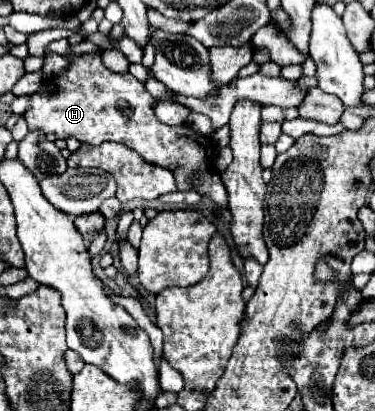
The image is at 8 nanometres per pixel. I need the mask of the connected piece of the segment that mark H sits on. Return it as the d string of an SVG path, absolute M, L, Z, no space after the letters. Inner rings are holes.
M68 39L51 41L47 53L71 55L73 65L67 71L47 83L31 95L31 103L25 111L25 121L29 131L55 133L61 139L75 137L77 141L89 145L101 145L105 141L117 141L137 151L145 161L157 163L175 175L179 191L197 191L201 197L213 201L219 209L227 207L227 191L221 183L219 171L213 167L213 141L211 137L201 137L187 125L169 127L161 123L153 111L153 97L143 87L139 79L131 73L109 71L100 53L73 55L69 53ZM111 133L111 135L105 135Z

